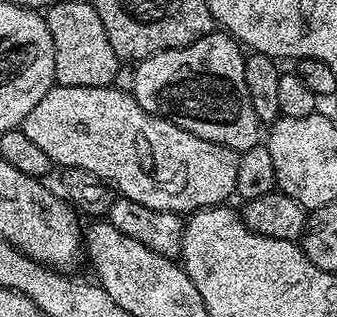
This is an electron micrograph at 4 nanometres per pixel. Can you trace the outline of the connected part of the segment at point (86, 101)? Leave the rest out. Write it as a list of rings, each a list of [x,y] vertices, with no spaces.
[[[55,84],[44,95],[44,99],[40,99],[40,103],[36,103],[32,111],[28,111],[20,128],[24,135],[28,135],[28,139],[32,139],[32,143],[37,143],[44,155],[50,157],[55,166],[67,169],[80,167],[97,173],[106,178],[121,196],[149,209],[189,215],[199,209],[209,209],[229,202],[229,197],[235,196],[238,166],[238,153],[235,150],[208,139],[200,139],[187,129],[181,129],[176,123],[144,111],[144,107],[140,107],[133,95],[118,88],[109,85],[68,87]]]

